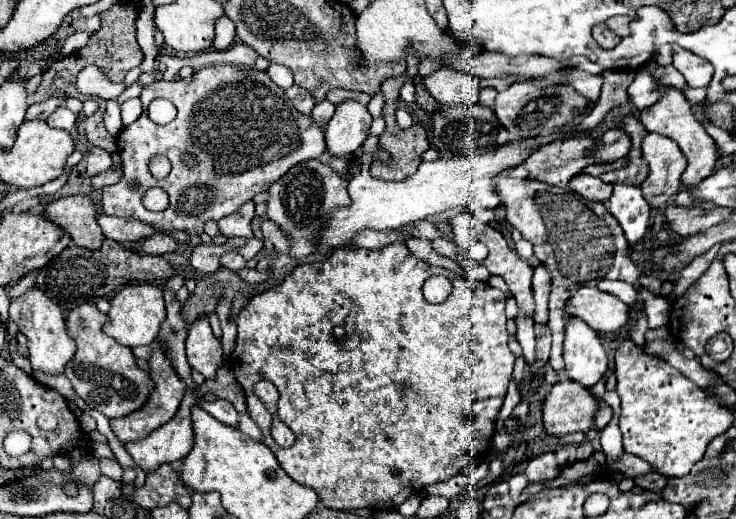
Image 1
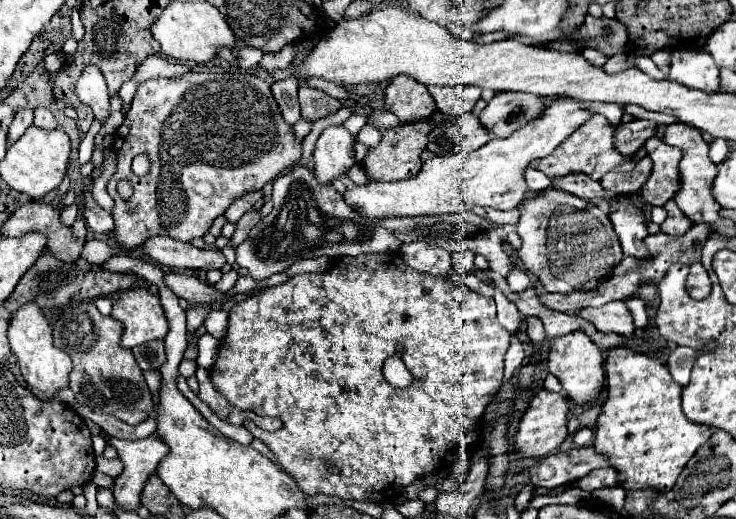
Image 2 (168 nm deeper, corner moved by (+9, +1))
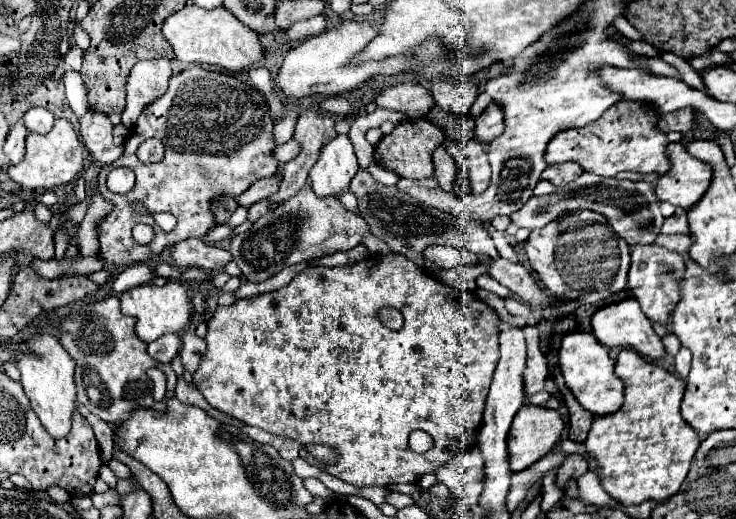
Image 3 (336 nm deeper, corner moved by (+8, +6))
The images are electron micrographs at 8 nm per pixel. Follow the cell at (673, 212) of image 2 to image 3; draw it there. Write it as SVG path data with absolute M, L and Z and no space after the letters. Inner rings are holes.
M676 208L674 216L666 218L662 226L662 234L686 234L688 232L688 220L686 220L686 210Z

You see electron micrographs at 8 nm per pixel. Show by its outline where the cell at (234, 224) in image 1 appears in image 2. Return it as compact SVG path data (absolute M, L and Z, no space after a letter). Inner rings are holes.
M255 191L255 193L247 193L245 197L237 199L237 201L223 213L225 219L227 219L229 223L237 223L237 221L253 207L253 203L257 203L261 197L263 197L263 193L261 193L261 191Z

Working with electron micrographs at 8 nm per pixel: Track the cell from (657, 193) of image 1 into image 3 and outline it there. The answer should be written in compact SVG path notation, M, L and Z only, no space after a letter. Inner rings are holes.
M670 144L668 154L672 168L658 178L656 196L662 202L690 210L706 194L706 186L710 186L710 164L690 156L684 144Z

